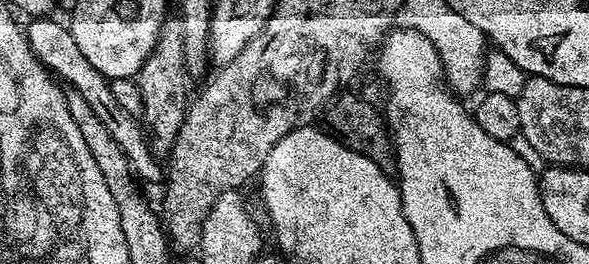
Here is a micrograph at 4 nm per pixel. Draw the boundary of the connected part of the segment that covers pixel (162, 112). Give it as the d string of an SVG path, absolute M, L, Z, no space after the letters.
M166 18L161 23L161 33L143 66L136 74L136 82L139 91L143 93L143 121L145 139L149 142L149 149L158 158L168 157L169 151L175 146L175 138L179 138L179 126L183 126L185 111L189 108L191 91L189 92L190 79L185 71L185 59L183 58L183 26L180 19Z

